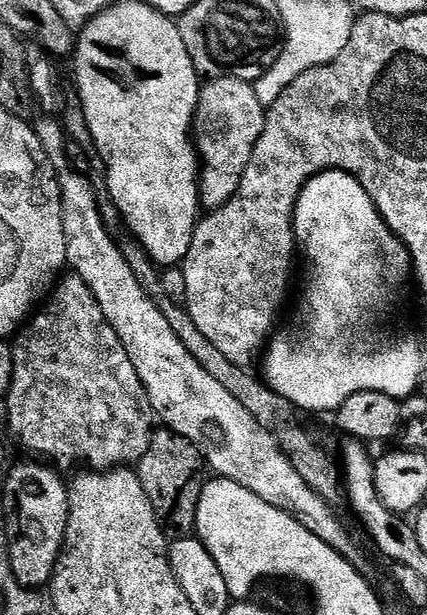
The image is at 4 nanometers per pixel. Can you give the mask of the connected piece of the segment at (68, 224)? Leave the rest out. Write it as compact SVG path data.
M42 118L35 125L43 152L56 171L60 190L60 205L63 212L63 233L66 235L67 267L78 275L95 296L102 307L106 320L118 336L135 373L148 395L153 413L165 429L177 432L190 441L200 452L200 458L217 477L230 482L238 482L250 494L258 494L262 502L290 514L314 538L326 542L335 552L340 552L347 560L359 561L360 552L352 541L350 533L344 529L342 521L332 510L333 505L324 500L294 470L290 458L280 451L276 435L268 431L232 397L211 374L206 374L198 362L182 346L178 334L170 327L170 322L162 314L151 296L147 296L134 272L120 252L117 241L103 224L100 214L100 200L91 182L82 174L74 172L68 165L68 139L64 129L53 119Z

